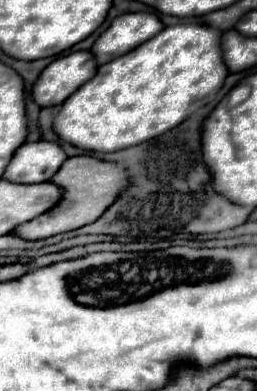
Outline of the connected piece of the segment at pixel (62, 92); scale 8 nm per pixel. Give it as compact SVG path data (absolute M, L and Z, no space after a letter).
M89 50L71 52L53 60L35 80L33 84L33 100L41 108L57 106L69 98L77 88L81 88L93 74L97 72L97 64Z

